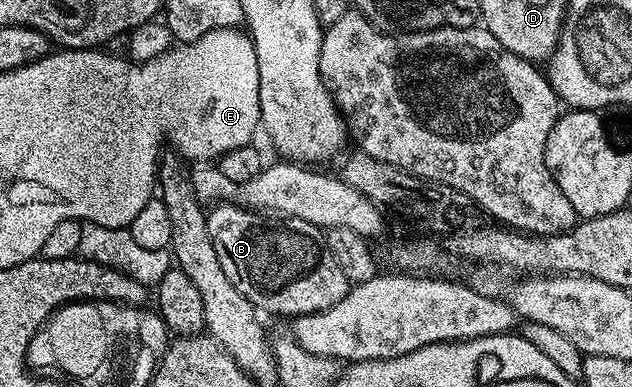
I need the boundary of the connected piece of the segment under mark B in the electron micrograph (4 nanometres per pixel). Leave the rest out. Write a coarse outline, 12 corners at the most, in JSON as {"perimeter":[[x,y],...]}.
{"perimeter":[[217,203],[207,231],[262,314],[335,307],[351,283],[318,225]]}

